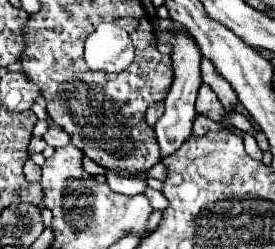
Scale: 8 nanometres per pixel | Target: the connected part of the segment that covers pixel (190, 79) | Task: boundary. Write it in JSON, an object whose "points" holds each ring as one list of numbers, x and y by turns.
{"points":[[155,27,155,37,157,37,157,43,169,43,173,47,173,53,171,53,173,85,165,97,165,113,155,125,155,135,157,135,157,143,161,147,161,157,167,157,167,155,175,153,185,143,185,139,191,137,191,125,195,119,195,97,203,83,201,67,199,67,203,55,201,55,201,49,197,47,195,39,187,31,161,31]]}

